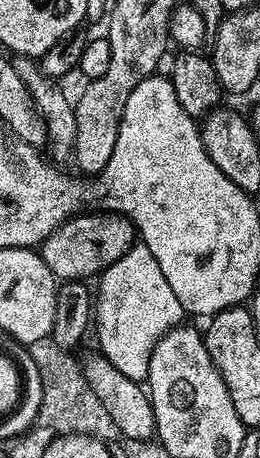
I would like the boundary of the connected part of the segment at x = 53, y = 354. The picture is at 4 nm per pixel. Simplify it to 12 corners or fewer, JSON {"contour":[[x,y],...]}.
{"contour":[[51,337],[28,351],[38,367],[46,432],[121,439],[73,353]]}

